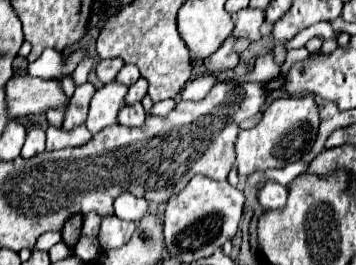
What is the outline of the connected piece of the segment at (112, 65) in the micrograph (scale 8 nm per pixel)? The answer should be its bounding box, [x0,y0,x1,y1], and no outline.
[96,58,124,84]

